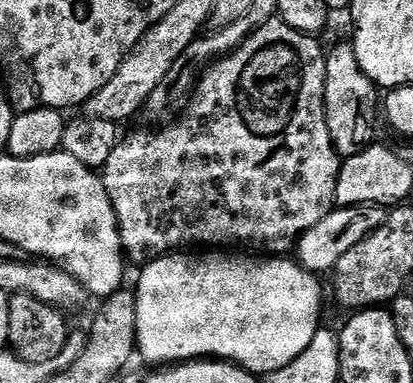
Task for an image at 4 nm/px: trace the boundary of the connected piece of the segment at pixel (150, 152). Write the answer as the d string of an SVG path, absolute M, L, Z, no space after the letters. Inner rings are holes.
M271 19L250 35L238 49L232 50L225 57L218 58L203 72L188 104L185 106L178 125L163 124L155 133L134 133L131 137L123 136L118 146L108 155L108 163L100 176L102 185L118 220L118 235L127 258L135 261L138 267L168 253L190 251L195 247L209 247L214 251L226 251L229 245L247 245L250 251L265 251L270 255L286 255L295 248L298 238L303 237L320 219L327 217L335 208L336 179L340 168L340 158L332 139L328 135L326 108L324 107L324 71L326 53L317 45L313 36L288 27L281 19Z

